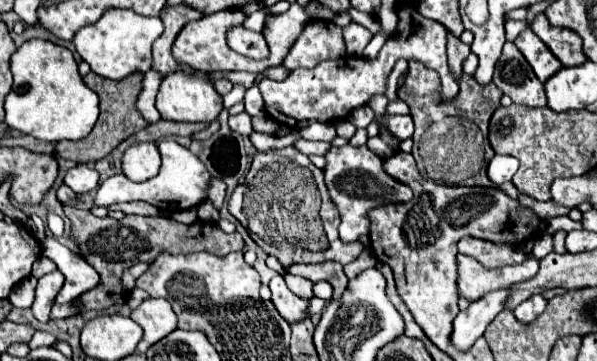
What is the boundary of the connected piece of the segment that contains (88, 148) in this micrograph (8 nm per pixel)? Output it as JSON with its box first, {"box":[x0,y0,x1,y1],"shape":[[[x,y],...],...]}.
{"box":[56,73,148,163],"shape":[[[88,73],[84,77],[84,83],[92,91],[96,91],[98,97],[100,97],[100,119],[94,125],[92,133],[84,141],[62,141],[62,143],[56,143],[58,155],[68,159],[68,161],[74,161],[74,163],[98,161],[98,159],[106,157],[126,137],[130,137],[132,133],[148,127],[148,123],[144,121],[144,117],[136,109],[136,99],[138,99],[138,93],[142,91],[142,79],[144,79],[142,73],[132,73],[124,81],[108,81],[108,79],[96,77],[94,73]]]}

